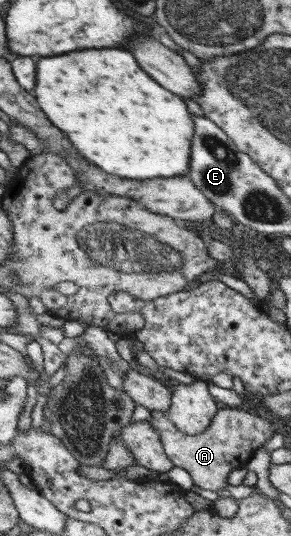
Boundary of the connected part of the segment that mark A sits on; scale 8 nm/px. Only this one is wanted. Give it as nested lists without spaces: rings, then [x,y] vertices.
[[[220,405],[215,412],[209,427],[203,432],[193,435],[179,432],[163,413],[149,411],[150,418],[147,419],[151,428],[159,434],[159,440],[169,462],[172,466],[185,469],[191,476],[193,485],[207,491],[221,491],[227,485],[228,473],[238,467],[245,466],[247,460],[263,442],[273,437],[273,425],[268,420],[261,419],[251,409],[240,407],[227,407]]]

